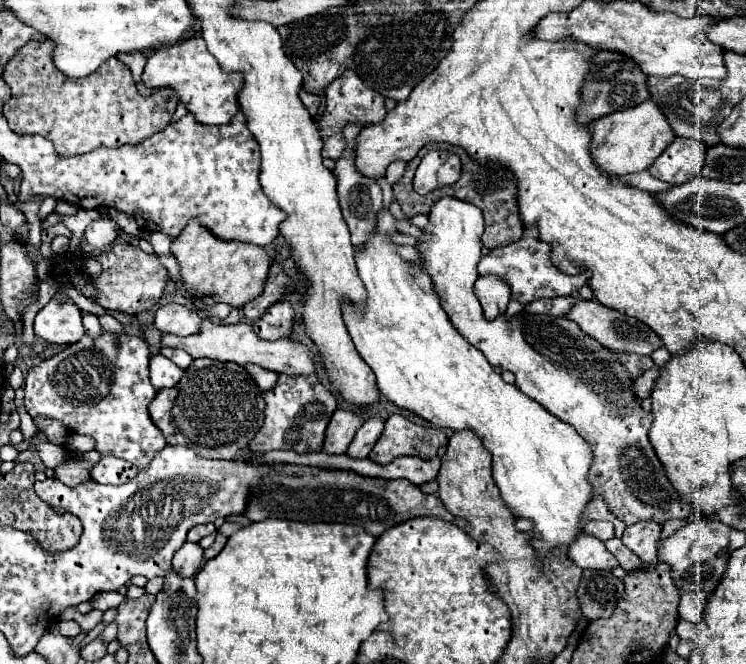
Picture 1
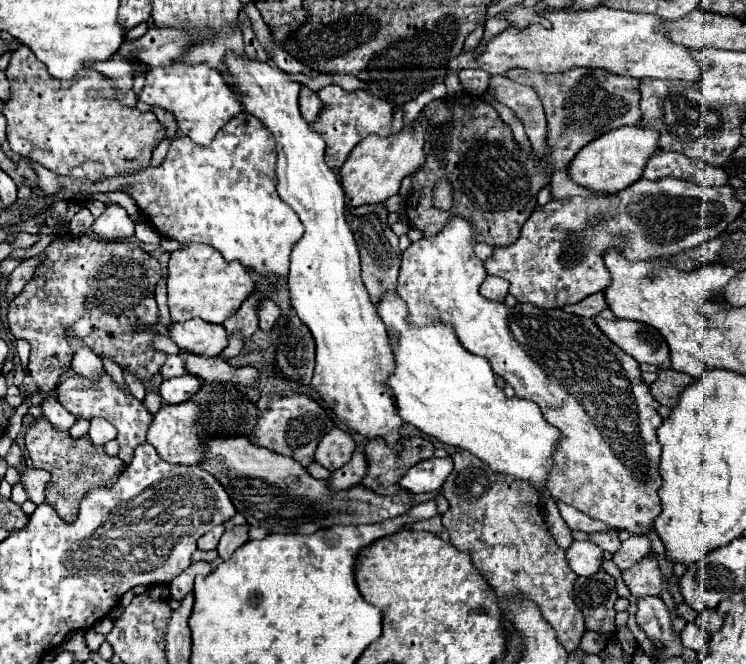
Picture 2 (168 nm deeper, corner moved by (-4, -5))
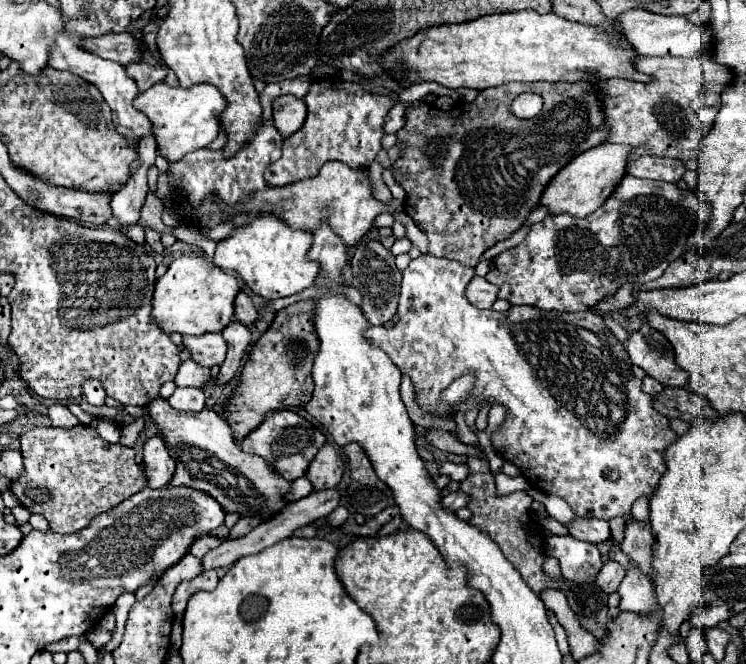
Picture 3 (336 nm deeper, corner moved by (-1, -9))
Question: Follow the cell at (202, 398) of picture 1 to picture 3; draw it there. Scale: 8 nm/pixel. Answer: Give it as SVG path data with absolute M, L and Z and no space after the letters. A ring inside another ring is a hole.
M161 434L147 440L143 450L143 462L147 468L147 480L151 488L161 488L169 484L169 480L175 474L175 460L169 456L169 450Z

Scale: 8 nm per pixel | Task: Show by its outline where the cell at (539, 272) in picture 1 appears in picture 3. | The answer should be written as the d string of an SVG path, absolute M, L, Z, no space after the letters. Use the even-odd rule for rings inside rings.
M625 176L621 180L621 184L617 186L617 190L609 196L609 200L597 208L591 216L585 216L585 218L577 218L577 216L571 216L571 214L547 214L541 222L533 224L529 234L525 236L525 240L511 248L511 250L505 250L501 254L497 254L491 262L489 262L489 272L487 272L487 280L491 284L497 284L499 286L499 298L505 298L509 300L511 304L529 304L529 306L537 306L541 310L557 310L557 312L579 312L579 310L589 310L593 304L597 304L597 300L603 300L605 296L611 296L621 284L625 282L631 282L631 284L643 284L643 282L649 282L649 280L655 280L659 278L665 268L677 258L681 256L681 252L685 252L687 244L689 244L689 236L701 232L701 224L703 220L709 220L711 218L711 206L703 202L703 198L695 192L695 190L681 190L677 184L671 184L671 182L663 182L663 180L641 180L641 178L633 178L633 176Z

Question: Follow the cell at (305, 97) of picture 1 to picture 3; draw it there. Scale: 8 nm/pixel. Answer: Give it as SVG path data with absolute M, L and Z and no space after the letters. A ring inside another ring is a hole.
M279 96L273 100L273 124L287 138L295 134L307 118L307 106L297 96Z

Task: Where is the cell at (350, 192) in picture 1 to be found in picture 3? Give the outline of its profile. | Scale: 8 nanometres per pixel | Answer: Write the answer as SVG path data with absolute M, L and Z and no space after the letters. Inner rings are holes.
M365 238L353 248L351 256L351 272L353 272L353 286L361 292L363 302L361 310L365 312L365 318L371 326L381 326L389 322L397 312L397 300L399 300L399 282L401 282L401 270L395 266L395 256L391 250L387 250L379 240Z

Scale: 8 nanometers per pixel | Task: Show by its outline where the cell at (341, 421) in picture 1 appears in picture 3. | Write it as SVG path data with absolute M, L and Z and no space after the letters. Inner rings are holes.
M323 444L305 476L313 482L315 490L323 490L323 488L335 488L343 472L345 472L345 462L337 454L337 450L331 444Z

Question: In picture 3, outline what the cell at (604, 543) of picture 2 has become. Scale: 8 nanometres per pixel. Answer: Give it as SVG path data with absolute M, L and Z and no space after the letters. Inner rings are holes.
M575 518L573 524L567 526L569 534L577 540L583 542L591 542L591 544L603 544L605 540L611 538L611 530L609 530L609 522L607 520L581 520Z

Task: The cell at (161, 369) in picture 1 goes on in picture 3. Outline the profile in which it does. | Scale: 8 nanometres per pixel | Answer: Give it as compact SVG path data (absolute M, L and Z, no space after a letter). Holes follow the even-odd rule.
M177 388L169 398L169 404L177 410L203 410L205 408L205 394L199 388Z

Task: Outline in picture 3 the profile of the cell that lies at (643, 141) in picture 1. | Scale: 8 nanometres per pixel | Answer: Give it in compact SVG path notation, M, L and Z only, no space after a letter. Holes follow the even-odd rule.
M605 142L597 148L591 148L589 152L583 152L577 156L577 160L571 160L545 188L545 196L541 196L541 204L549 208L549 212L569 212L575 216L589 216L595 212L621 184L625 176L625 166L629 160L629 154L633 152L633 146L625 144L613 144Z

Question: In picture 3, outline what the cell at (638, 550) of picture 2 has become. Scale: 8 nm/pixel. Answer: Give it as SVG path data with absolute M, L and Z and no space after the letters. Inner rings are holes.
M607 562L607 564L601 568L595 584L597 584L599 588L603 588L607 594L611 594L611 592L617 590L617 584L625 578L625 574L627 574L627 570L625 570L619 562Z

